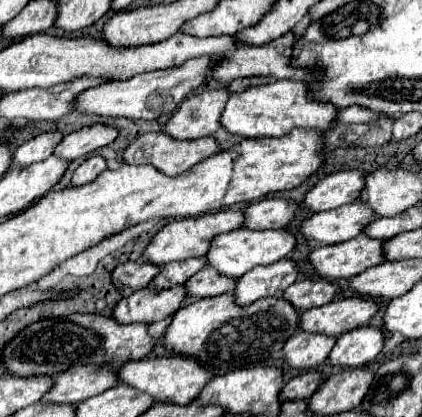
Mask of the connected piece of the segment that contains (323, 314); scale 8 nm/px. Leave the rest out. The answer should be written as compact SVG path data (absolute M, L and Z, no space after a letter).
M363 297L335 299L327 305L301 313L303 331L321 331L327 335L343 335L351 329L369 325L369 319L379 311L379 303Z

